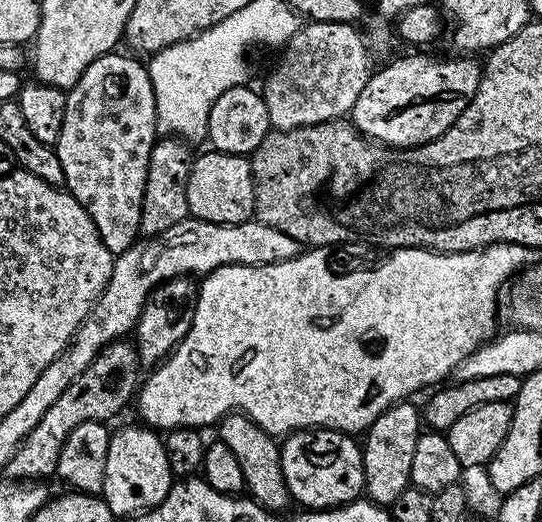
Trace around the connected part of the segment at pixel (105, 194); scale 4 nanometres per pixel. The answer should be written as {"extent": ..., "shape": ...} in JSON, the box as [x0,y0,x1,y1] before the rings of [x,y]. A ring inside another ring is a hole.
{"extent":[56,53,159,257],"shape":[[[111,53],[96,57],[96,61],[92,61],[92,65],[88,65],[88,69],[84,69],[80,81],[76,81],[76,85],[66,92],[68,109],[64,109],[64,129],[60,129],[60,141],[56,148],[60,157],[60,165],[64,165],[65,190],[69,191],[72,197],[76,197],[76,201],[80,201],[80,205],[88,213],[88,217],[92,217],[92,221],[96,225],[104,245],[110,250],[111,255],[115,257],[124,254],[140,238],[140,209],[144,201],[144,181],[148,177],[148,157],[152,153],[156,136],[159,134],[156,101],[154,100],[154,90],[152,89],[152,81],[150,80],[147,64],[145,62],[137,63],[133,59],[133,57],[135,58],[133,54],[130,54],[131,56],[118,54]]]}

